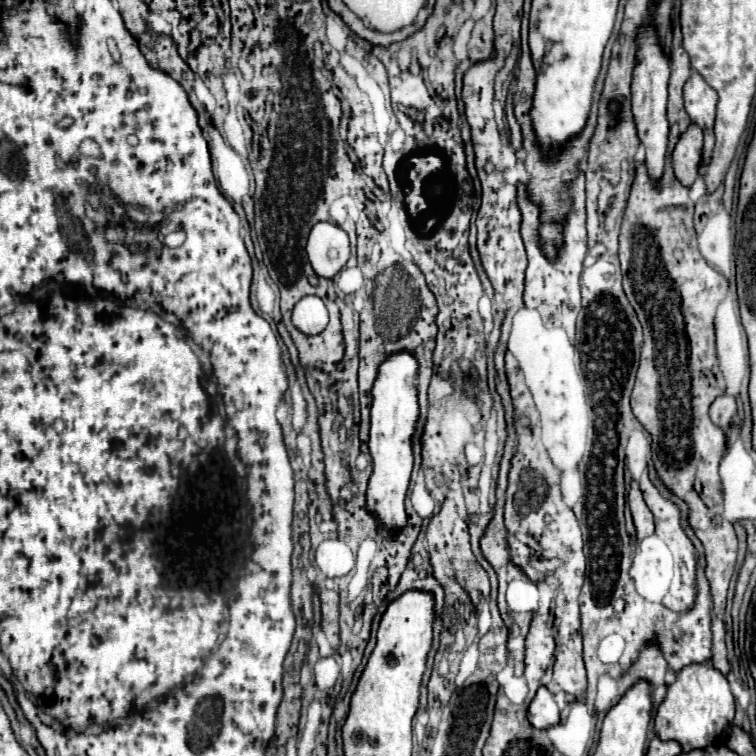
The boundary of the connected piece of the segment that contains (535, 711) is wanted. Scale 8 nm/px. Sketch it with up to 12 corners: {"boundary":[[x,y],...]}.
{"boundary":[[538,688],[528,706],[528,722],[548,728],[560,722],[560,710],[548,688]]}

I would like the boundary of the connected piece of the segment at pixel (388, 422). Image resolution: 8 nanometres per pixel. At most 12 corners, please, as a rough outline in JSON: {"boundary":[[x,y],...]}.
{"boundary":[[386,358],[372,388],[366,510],[406,526],[418,362]]}

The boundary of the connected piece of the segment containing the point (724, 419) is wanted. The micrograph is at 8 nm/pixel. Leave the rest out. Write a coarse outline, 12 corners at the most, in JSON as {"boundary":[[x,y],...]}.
{"boundary":[[718,396],[710,406],[712,422],[726,428],[736,412],[736,400]]}

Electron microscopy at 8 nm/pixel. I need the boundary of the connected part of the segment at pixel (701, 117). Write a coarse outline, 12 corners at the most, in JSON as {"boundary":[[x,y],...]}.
{"boundary":[[694,70],[684,84],[684,108],[704,130],[704,154],[714,148],[716,92]]}

